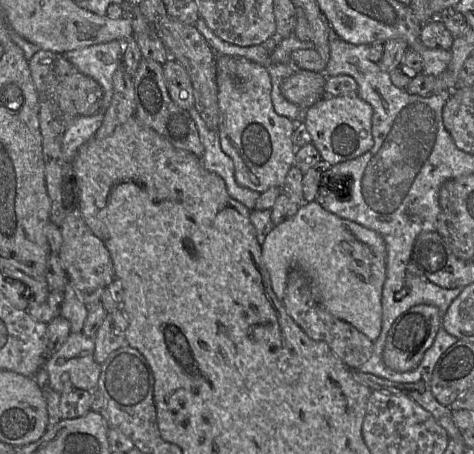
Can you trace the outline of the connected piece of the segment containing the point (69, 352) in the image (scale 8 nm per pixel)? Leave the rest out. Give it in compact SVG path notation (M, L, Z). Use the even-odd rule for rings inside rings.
M71 332L66 341L44 363L49 386L58 393L73 388L94 391L100 376L95 360L95 341L82 332Z

